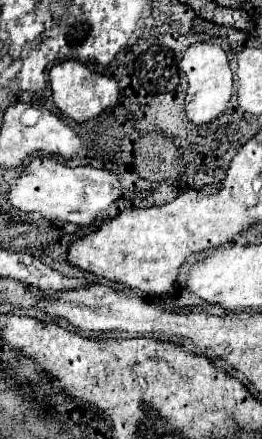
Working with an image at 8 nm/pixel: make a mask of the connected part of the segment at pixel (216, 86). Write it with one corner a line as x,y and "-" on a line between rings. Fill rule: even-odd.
194,44
186,50
180,66
188,76
188,94
186,94
188,120
192,124
210,124
216,118
220,118
232,96
232,72
228,66
226,52
220,46

